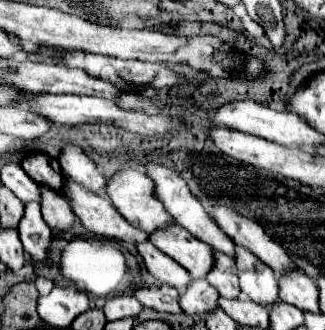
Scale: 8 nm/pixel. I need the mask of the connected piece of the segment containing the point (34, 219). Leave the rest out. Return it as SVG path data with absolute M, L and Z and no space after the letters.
M26 203L26 211L18 225L18 233L20 233L20 241L24 245L24 251L34 261L48 257L48 249L52 243L52 229L42 219L40 205Z

